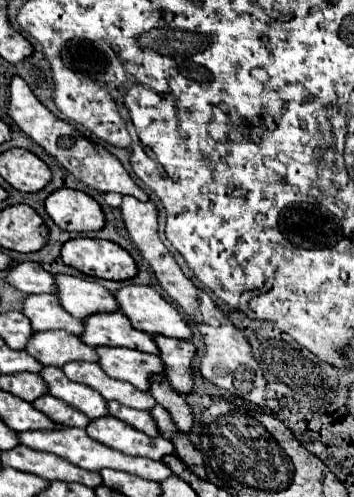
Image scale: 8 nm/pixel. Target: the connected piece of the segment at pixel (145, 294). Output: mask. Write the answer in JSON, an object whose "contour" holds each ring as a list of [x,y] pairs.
{"contour":[[[128,285],[116,293],[122,313],[130,319],[132,327],[150,335],[166,335],[176,339],[192,339],[192,331],[178,309],[168,303],[150,285]]]}

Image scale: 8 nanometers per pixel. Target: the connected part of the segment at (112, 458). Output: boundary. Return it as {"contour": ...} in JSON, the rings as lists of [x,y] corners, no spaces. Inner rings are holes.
{"contour":[[[60,429],[60,431],[26,431],[26,433],[18,433],[20,437],[20,443],[30,447],[30,449],[36,449],[36,451],[48,451],[48,453],[54,453],[74,465],[78,465],[80,469],[86,469],[86,471],[102,471],[102,469],[118,469],[118,471],[124,471],[124,473],[132,473],[132,475],[138,475],[142,479],[150,479],[150,481],[164,481],[168,477],[172,477],[174,473],[162,463],[162,461],[154,461],[154,459],[148,459],[148,457],[132,457],[132,455],[126,455],[122,451],[116,451],[116,449],[110,449],[94,439],[88,437],[88,433],[84,429]]]}

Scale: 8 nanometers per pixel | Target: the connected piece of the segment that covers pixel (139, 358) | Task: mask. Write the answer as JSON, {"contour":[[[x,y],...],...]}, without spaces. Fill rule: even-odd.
{"contour":[[[96,347],[100,355],[100,367],[112,379],[128,381],[140,391],[150,389],[150,377],[164,373],[164,361],[158,355],[140,353],[136,349],[120,349],[120,347]]]}

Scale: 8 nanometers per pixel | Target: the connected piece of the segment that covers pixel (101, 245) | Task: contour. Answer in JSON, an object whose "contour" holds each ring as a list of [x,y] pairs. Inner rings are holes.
{"contour":[[[72,239],[64,243],[62,259],[66,265],[100,279],[126,281],[138,273],[138,267],[126,249],[102,239]]]}

